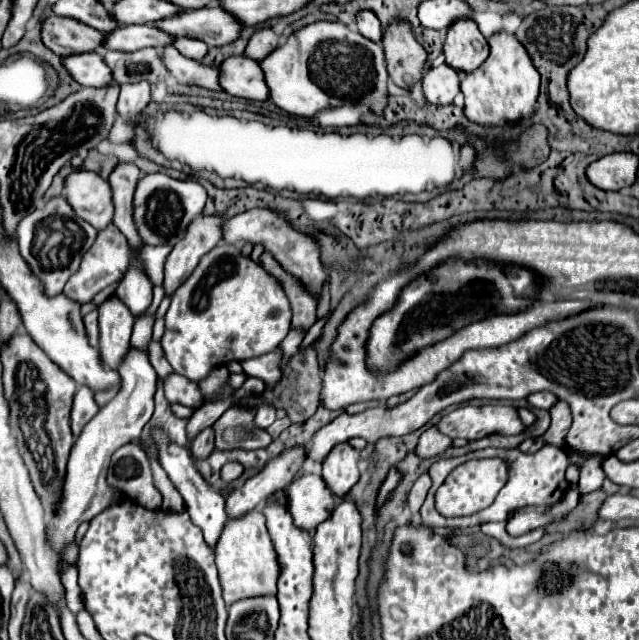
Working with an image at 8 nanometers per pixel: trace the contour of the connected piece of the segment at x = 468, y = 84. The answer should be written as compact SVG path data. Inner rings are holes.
M497 32L487 38L489 56L487 60L471 70L461 74L461 92L465 94L465 114L479 124L499 124L515 122L521 118L529 118L533 114L533 106L539 94L539 74L521 46L521 42L511 32Z

